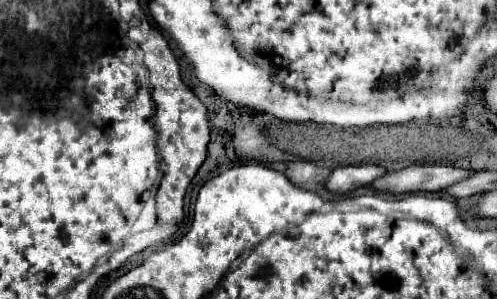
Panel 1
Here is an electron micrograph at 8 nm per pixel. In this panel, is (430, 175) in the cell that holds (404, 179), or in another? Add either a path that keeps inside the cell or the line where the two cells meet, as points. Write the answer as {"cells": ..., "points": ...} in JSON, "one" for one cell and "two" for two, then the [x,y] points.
{"cells":"one","points":[[417,178]]}

